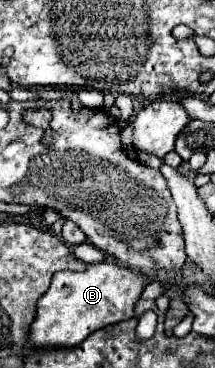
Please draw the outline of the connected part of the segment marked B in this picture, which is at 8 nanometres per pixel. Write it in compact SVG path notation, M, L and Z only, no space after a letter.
M108 262L88 264L82 272L56 272L44 298L38 302L36 320L30 328L30 344L36 348L78 346L92 332L134 318L134 304L140 300L144 286L150 284L142 272Z

